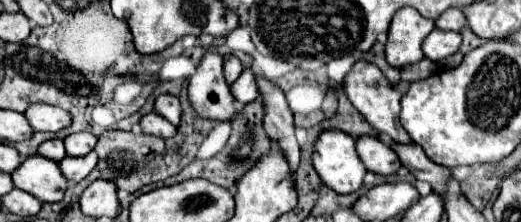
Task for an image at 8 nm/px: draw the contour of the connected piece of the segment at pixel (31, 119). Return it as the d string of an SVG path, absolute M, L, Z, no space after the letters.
M32 103L24 115L28 117L28 123L32 125L32 131L60 131L62 127L70 125L70 115L60 109L60 107L52 107L46 103Z

